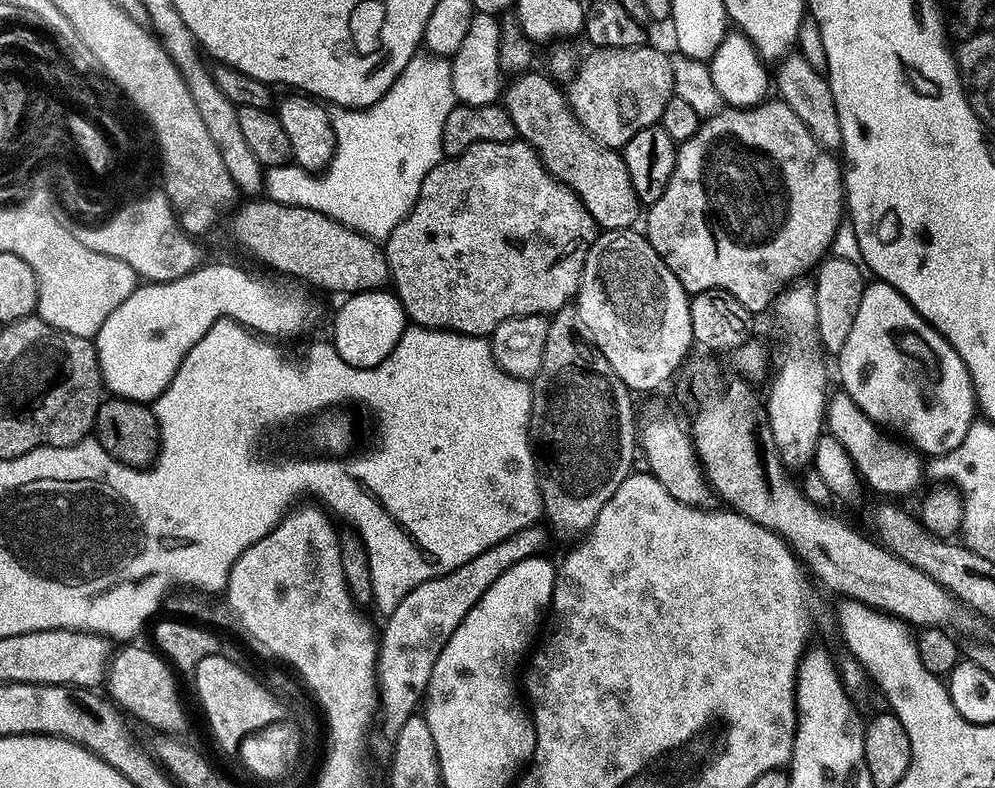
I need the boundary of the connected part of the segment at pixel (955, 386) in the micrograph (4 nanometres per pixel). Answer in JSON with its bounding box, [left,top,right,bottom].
[838,282,978,457]

